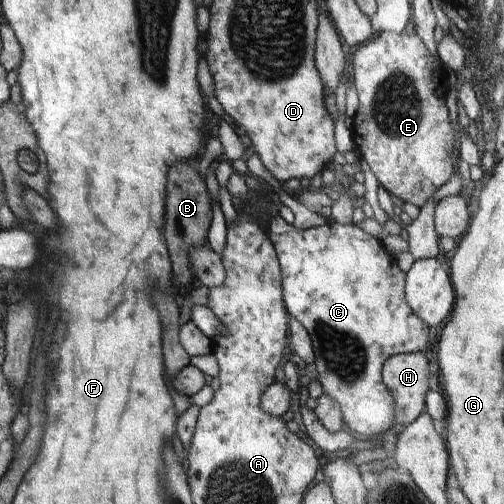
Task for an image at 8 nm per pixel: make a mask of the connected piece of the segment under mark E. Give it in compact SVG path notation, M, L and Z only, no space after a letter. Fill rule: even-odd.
M382 31L367 41L352 56L354 88L358 94L359 107L352 117L350 128L353 144L368 162L374 176L390 195L402 198L419 209L428 204L435 190L446 184L454 176L452 158L454 152L454 128L446 107L447 91L452 87L452 80L447 80L437 71L436 64L428 48L417 35L406 31L402 34Z

